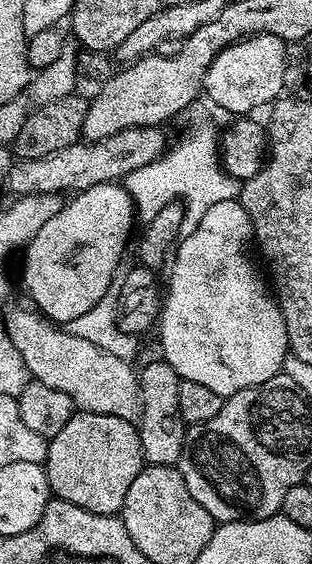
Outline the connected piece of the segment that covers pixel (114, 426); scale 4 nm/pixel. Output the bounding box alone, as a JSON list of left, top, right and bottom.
[44,411,144,514]

